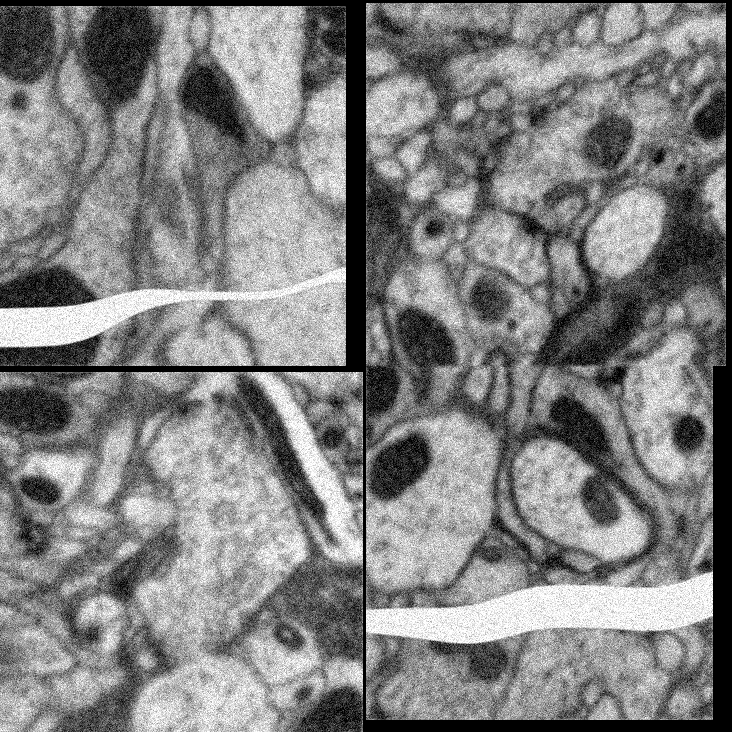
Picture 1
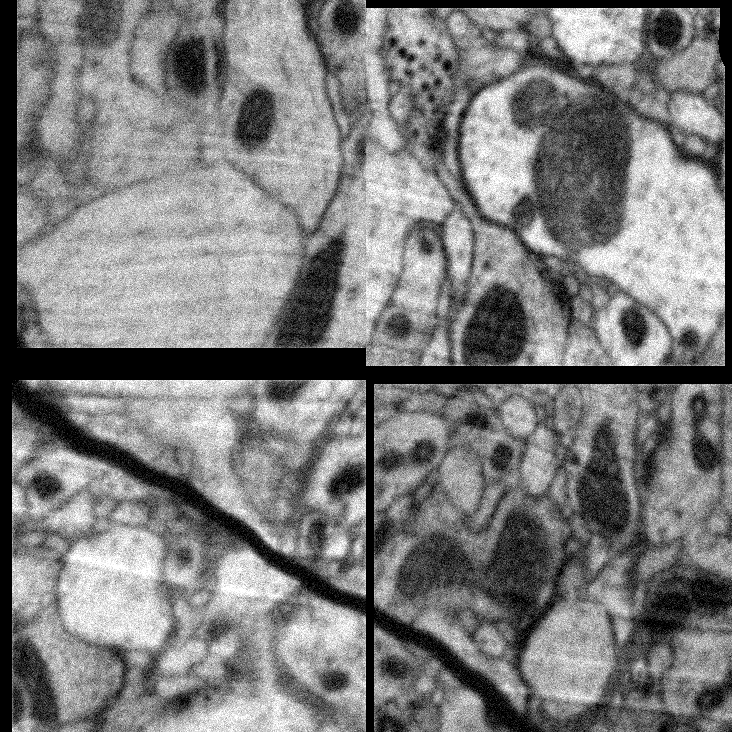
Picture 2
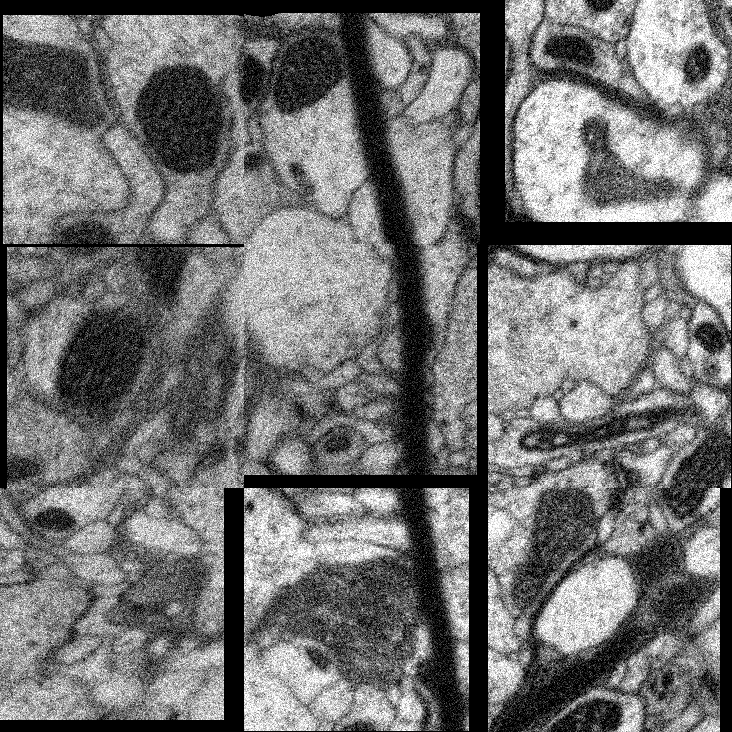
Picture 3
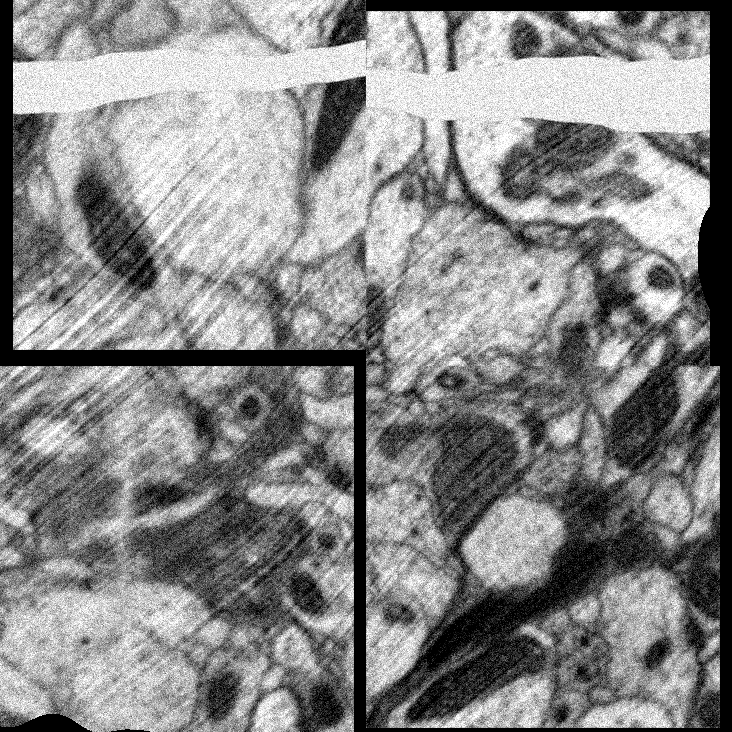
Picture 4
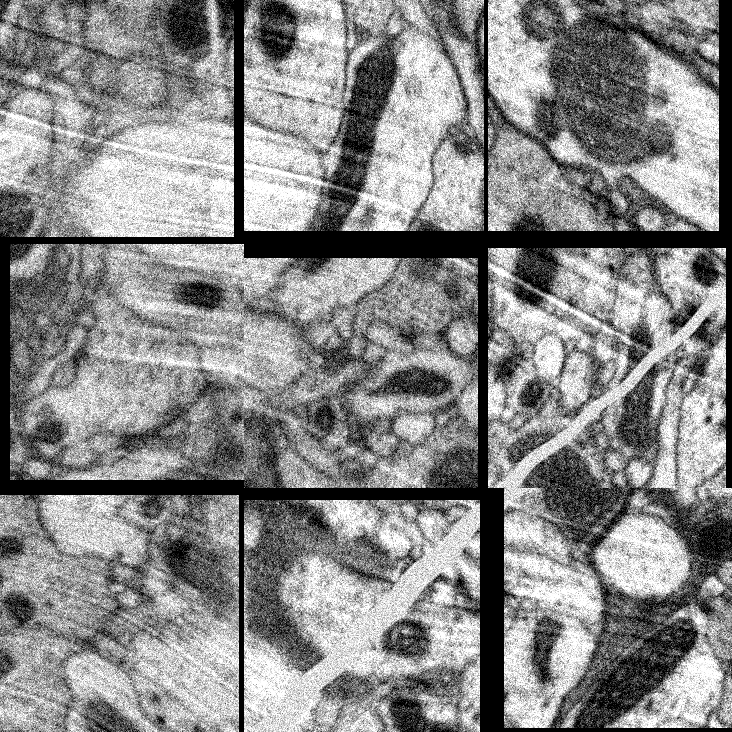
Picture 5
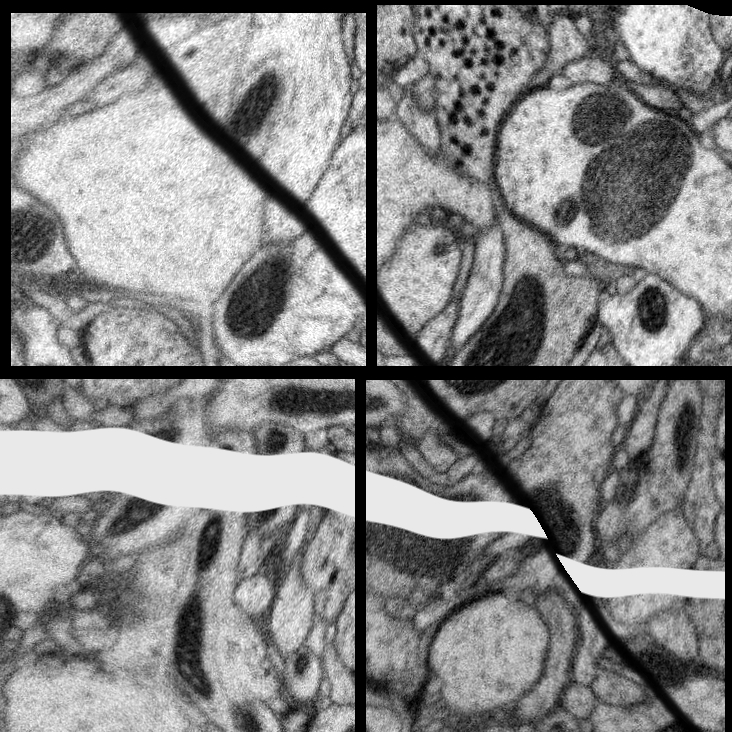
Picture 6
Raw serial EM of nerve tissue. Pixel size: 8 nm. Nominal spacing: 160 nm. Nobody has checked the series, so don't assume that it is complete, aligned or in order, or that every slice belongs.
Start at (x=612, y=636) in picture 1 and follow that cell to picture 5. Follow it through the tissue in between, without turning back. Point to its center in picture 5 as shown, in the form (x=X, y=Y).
(x=554, y=259)

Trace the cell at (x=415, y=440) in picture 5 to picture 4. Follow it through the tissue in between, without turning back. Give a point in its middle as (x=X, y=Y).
(x=343, y=413)

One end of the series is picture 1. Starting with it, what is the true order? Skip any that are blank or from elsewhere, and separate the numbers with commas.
1, 3, 4, 5, 2, 6

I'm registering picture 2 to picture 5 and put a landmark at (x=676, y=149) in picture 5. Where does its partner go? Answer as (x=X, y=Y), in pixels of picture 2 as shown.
(x=646, y=227)

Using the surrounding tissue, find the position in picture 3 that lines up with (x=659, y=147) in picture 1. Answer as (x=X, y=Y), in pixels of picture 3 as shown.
(x=638, y=515)

